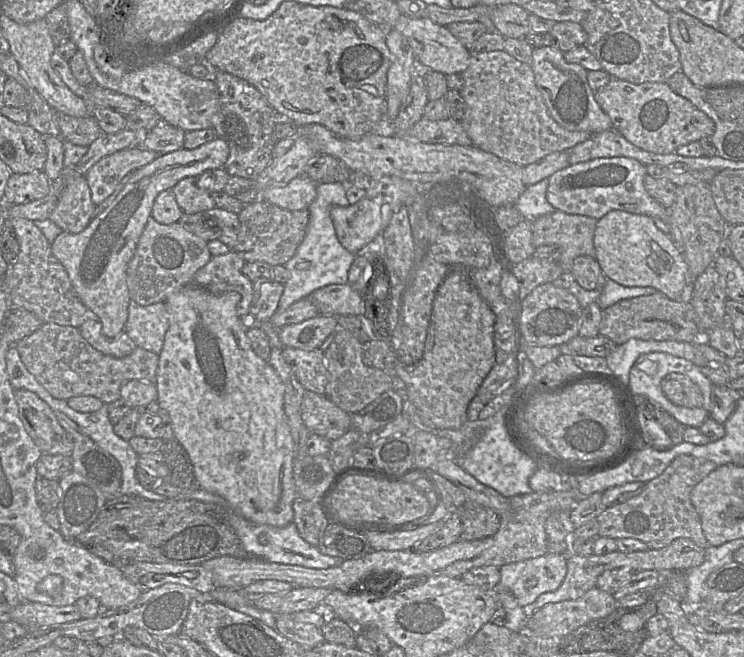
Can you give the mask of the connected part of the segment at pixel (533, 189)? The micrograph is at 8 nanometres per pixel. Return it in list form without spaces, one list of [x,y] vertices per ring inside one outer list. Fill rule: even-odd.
[[[545,178],[536,184],[527,186],[514,203],[524,220],[533,221],[556,210],[546,198],[548,184],[549,179]]]

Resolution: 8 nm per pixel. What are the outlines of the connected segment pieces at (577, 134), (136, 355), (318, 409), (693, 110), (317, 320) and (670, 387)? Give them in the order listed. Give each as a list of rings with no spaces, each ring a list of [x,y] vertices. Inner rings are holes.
[[[505,50],[472,52],[462,76],[464,86],[459,92],[467,110],[460,122],[473,146],[483,151],[525,167],[553,152],[570,150],[593,135],[560,126],[547,110],[531,66]]]
[[[44,323],[37,331],[15,345],[28,371],[56,399],[68,401],[68,399],[76,396],[93,396],[100,399],[104,404],[111,404],[121,398],[121,386],[130,380],[140,380],[153,384],[157,382],[159,367],[159,356],[157,354],[136,347],[130,355],[123,358],[105,355],[92,347],[75,327]]]
[[[306,390],[301,404],[301,416],[310,434],[330,441],[351,428],[350,414],[340,409],[326,395]]]
[[[611,78],[605,86],[595,91],[594,96],[611,119],[612,128],[633,145],[651,153],[673,153],[680,146],[712,136],[715,130],[710,117],[671,90],[666,82],[632,84]]]
[[[319,314],[280,328],[278,337],[284,347],[311,351],[320,348],[324,340],[337,329],[337,316]]]
[[[672,372],[661,381],[661,390],[674,405],[685,408],[703,407],[700,388],[685,374]]]

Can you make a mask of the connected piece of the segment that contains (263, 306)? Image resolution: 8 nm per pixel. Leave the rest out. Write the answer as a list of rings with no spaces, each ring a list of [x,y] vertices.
[[[260,277],[253,281],[253,300],[251,304],[251,321],[269,320],[277,311],[284,285],[273,279]]]

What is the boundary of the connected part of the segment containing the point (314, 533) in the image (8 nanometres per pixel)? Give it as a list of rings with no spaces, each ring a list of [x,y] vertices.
[[[296,497],[293,502],[294,520],[300,536],[309,544],[318,544],[330,524],[318,501]]]

